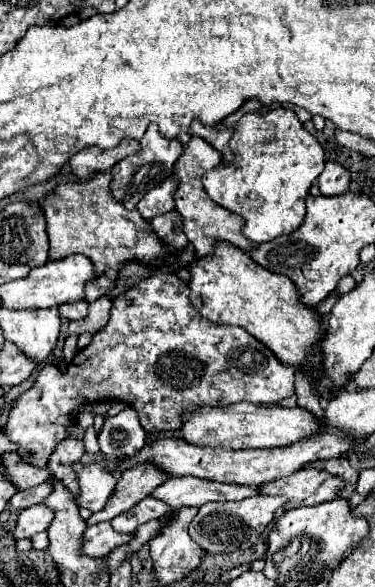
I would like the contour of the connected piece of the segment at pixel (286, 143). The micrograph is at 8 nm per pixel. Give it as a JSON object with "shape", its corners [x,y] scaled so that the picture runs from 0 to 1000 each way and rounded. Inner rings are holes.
{"shape":[[[744,182],[712,196],[653,196],[616,237],[627,274],[541,298],[552,332],[589,353],[653,373],[648,400],[707,414],[787,394],[813,373],[813,336],[867,284],[856,244],[808,216],[776,186]]]}

